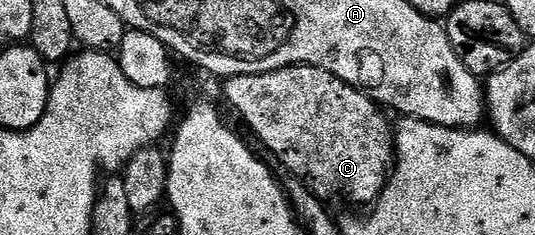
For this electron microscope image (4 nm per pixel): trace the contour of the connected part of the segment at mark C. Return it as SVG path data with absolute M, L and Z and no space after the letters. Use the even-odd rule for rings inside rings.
M293 64L291 68L281 68L275 72L263 72L261 76L227 76L221 81L222 96L226 99L226 104L250 127L250 132L290 171L289 175L295 180L302 181L313 196L318 197L323 202L330 202L333 196L347 196L354 204L373 205L378 197L382 195L387 179L392 171L394 162L394 128L391 117L379 105L375 104L359 92L357 88L350 84L345 84L340 78L328 74L328 70L320 70L316 66L307 64Z

